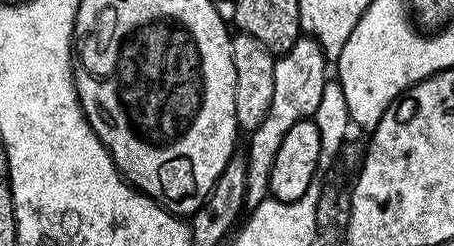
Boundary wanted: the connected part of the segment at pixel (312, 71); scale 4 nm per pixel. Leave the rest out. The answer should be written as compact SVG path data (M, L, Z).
M301 37L284 55L278 56L273 69L273 101L269 105L269 113L265 113L265 121L257 125L249 133L251 139L245 148L247 156L247 188L245 201L248 208L261 205L269 197L271 190L271 174L273 160L281 150L281 141L285 141L285 133L297 125L297 121L318 116L319 106L323 103L323 94L327 91L327 67L329 60L310 37Z

